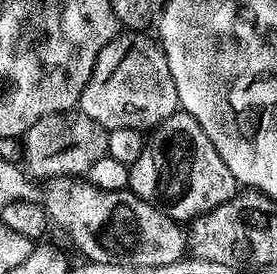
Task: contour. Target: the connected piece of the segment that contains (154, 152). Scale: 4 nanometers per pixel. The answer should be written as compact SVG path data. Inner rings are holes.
M178 111L151 130L141 158L128 170L128 189L173 221L187 223L226 203L238 192L238 183L230 175L230 167L222 163L222 155L218 155L214 143L210 143L210 135L202 131L198 119Z

